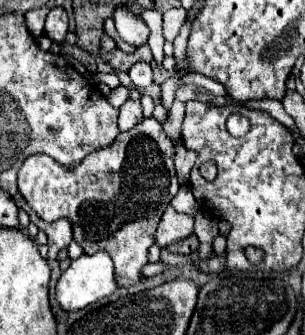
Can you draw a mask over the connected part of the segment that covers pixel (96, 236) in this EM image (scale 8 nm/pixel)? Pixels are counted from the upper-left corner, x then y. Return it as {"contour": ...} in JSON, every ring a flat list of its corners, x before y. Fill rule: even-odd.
{"contour":[[144,118,132,130,120,132,112,146,88,154,74,168,66,168,50,156,36,154,30,156,18,172,20,194,42,220,52,222,58,218,68,218,72,222,74,240,82,246,84,254,96,254,100,250,110,254,114,262,116,284,120,288,128,288,144,280,142,268,148,264,148,250,154,244,154,232,178,188,180,186,174,172,174,144,166,138,162,124,154,118]]}

